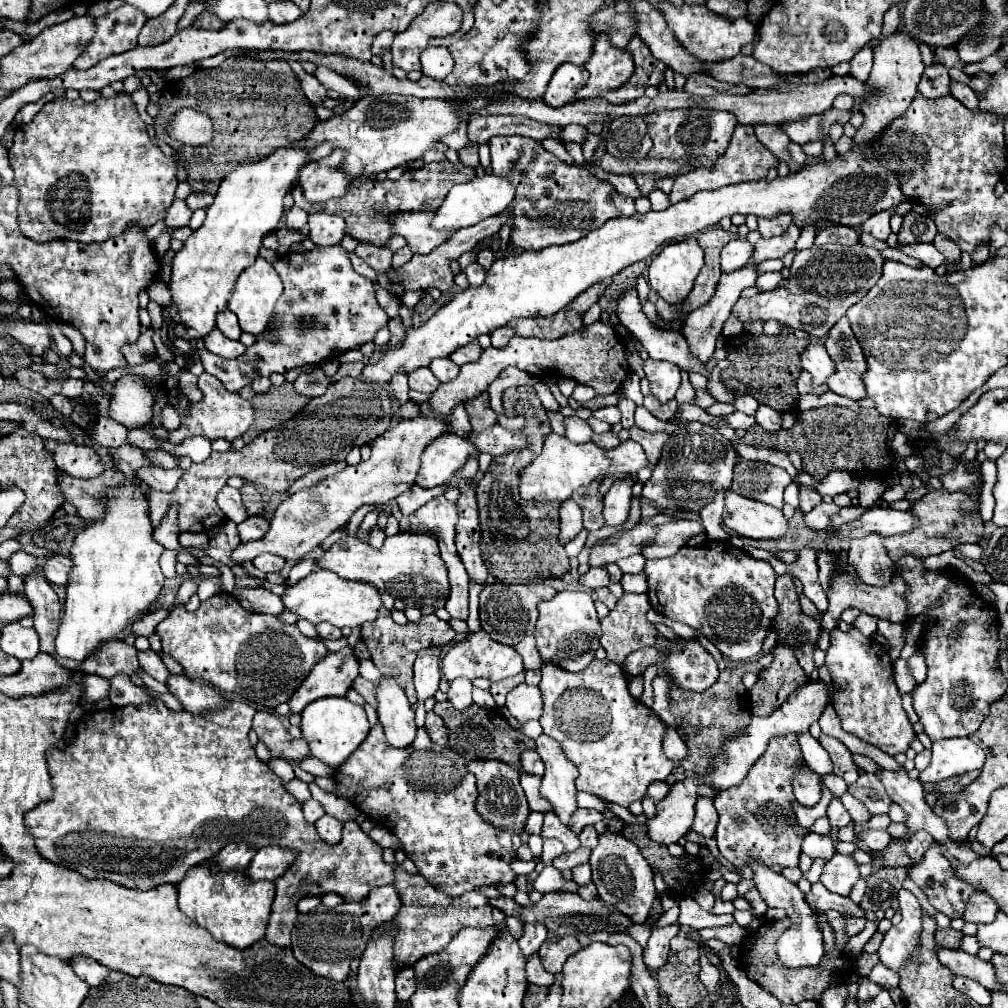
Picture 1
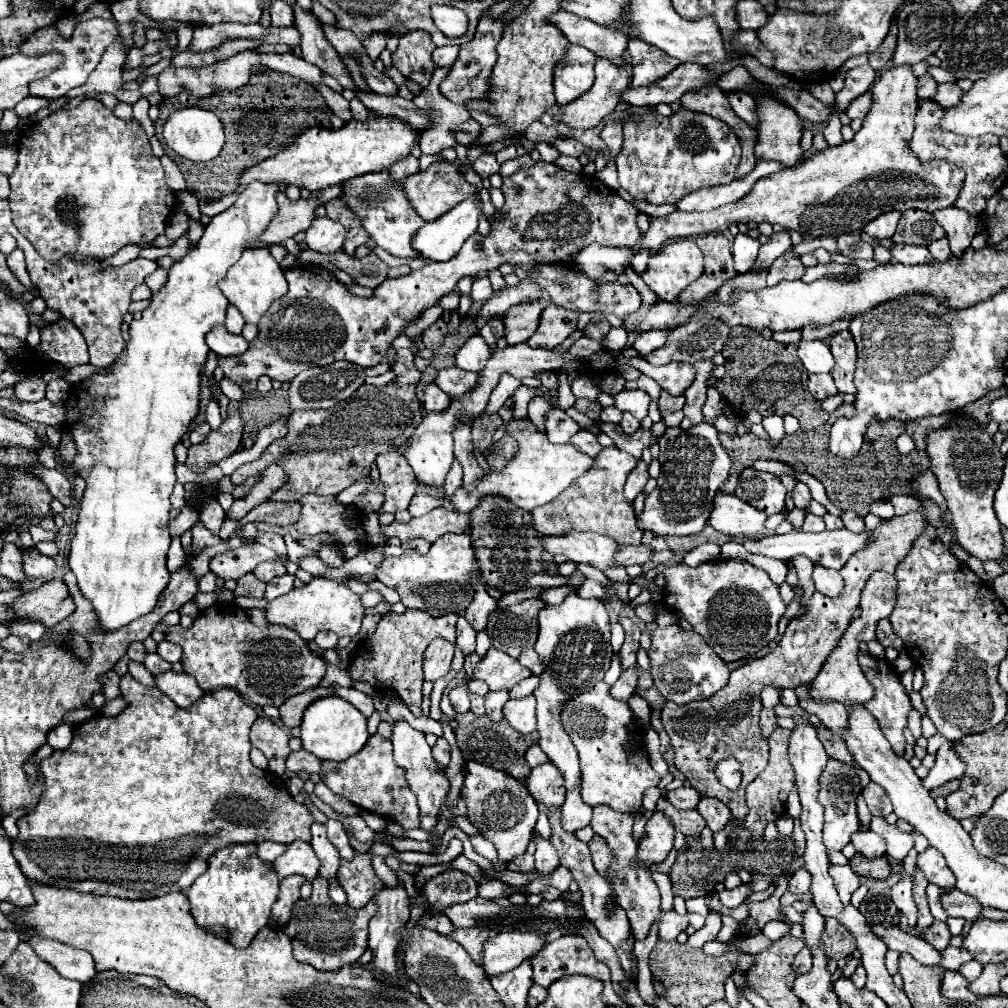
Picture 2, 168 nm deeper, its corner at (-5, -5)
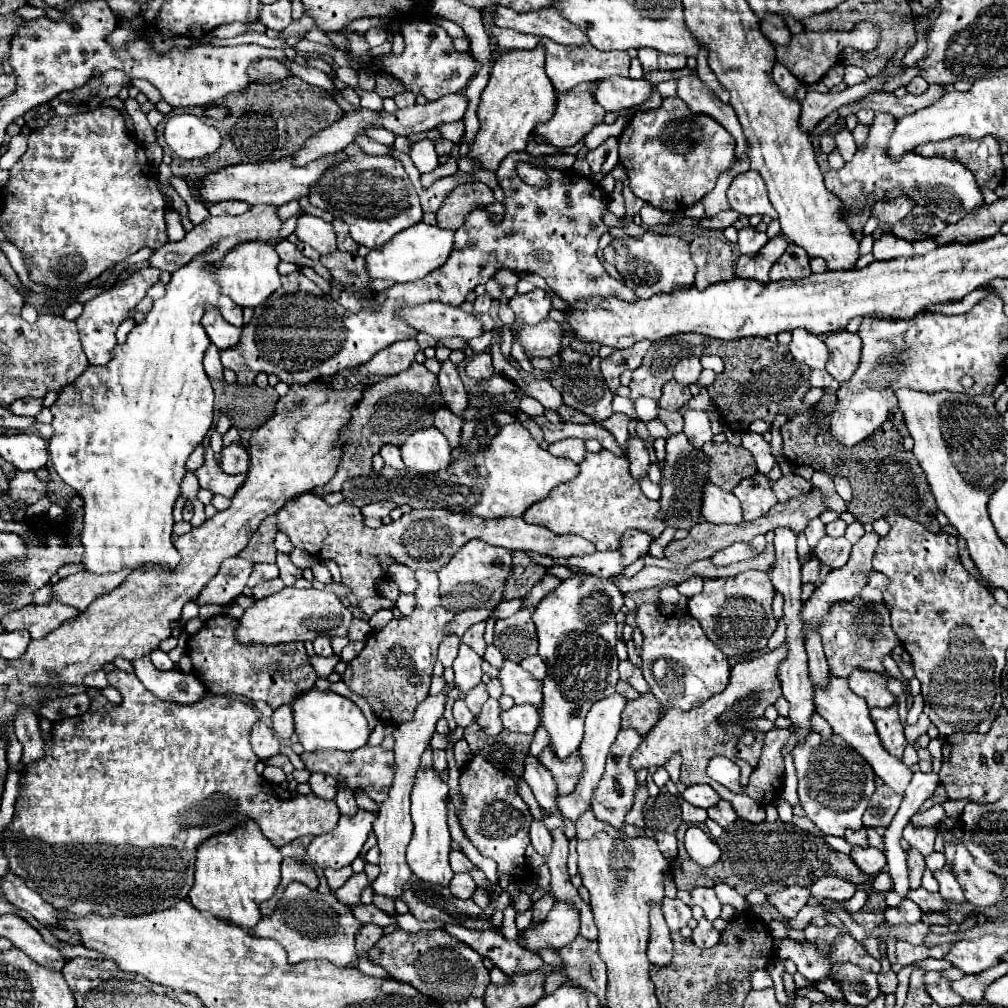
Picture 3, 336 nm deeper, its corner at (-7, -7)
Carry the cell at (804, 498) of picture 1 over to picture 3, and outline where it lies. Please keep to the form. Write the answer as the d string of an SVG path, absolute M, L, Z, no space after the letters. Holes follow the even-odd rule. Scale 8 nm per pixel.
M789 474L789 476L783 476L781 480L773 482L773 492L777 494L779 502L787 502L787 500L791 500L791 498L803 496L803 494L807 494L811 488L813 488L813 484L807 482L807 480L803 480L803 478L797 476L797 474Z

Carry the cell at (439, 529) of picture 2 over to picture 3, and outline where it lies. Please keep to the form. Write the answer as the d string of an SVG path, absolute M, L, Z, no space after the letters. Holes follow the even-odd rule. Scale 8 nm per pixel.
M309 492L299 496L293 504L283 506L277 512L277 526L289 536L293 546L307 550L319 560L333 560L341 568L343 584L349 586L359 600L377 596L375 584L379 578L387 576L391 558L409 566L411 570L439 570L451 560L451 556L469 540L479 538L493 546L503 546L507 550L527 550L545 554L551 558L571 558L593 554L597 548L593 542L587 542L583 536L565 534L557 536L543 526L527 524L523 518L493 518L483 520L471 514L455 514L445 508L433 510L413 510L403 514L391 524L379 528L369 528L363 522L363 514L351 502L339 502L329 506L321 496Z

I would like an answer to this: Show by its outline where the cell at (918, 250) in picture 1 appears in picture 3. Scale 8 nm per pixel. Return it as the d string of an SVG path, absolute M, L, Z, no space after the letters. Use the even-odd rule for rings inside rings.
M885 232L881 240L873 244L875 260L893 260L901 256L913 256L913 244L905 240L897 240L891 232Z

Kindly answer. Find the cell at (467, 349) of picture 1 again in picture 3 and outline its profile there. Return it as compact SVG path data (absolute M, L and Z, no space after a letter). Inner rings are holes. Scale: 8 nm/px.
M477 352L477 354L473 354L467 360L465 372L467 372L469 378L475 378L475 380L487 380L487 378L491 378L495 374L493 364L491 364L491 354L489 352Z

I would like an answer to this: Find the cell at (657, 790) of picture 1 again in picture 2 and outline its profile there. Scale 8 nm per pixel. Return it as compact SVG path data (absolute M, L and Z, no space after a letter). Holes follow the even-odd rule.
M681 786L681 788L677 788L677 790L667 792L665 798L669 798L671 804L677 806L677 808L695 810L697 804L699 804L699 800L701 800L701 794L699 794L693 786Z

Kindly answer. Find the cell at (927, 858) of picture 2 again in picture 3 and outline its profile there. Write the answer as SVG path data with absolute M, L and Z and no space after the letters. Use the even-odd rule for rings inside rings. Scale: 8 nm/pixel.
M947 866L941 868L941 870L937 870L937 872L933 872L933 876L939 882L939 892L941 892L943 898L947 898L949 902L955 902L955 904L965 902L963 890L961 890L959 882L955 880L955 874Z

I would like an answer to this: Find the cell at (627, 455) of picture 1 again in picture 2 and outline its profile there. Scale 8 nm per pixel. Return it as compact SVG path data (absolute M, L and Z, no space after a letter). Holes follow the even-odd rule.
M605 448L605 452L599 452L599 456L593 462L593 468L589 468L589 472L585 472L583 476L579 476L565 492L561 492L561 496L557 496L557 500L537 506L531 516L533 516L533 528L541 534L541 536L565 536L571 532L597 532L597 534L605 534L611 536L615 542L619 544L641 544L641 532L637 532L637 518L635 518L635 510L631 506L623 506L623 484L627 474L637 466L637 460L633 460L633 456L625 456L625 452L617 450L617 448Z

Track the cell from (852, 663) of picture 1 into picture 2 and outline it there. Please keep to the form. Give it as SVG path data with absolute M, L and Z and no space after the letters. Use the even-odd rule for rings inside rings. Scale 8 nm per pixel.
M859 652L859 660L861 660L861 670L865 672L865 676L869 678L869 682L875 686L875 698L869 700L865 704L865 708L875 716L875 720L879 722L885 738L891 742L893 750L897 756L903 756L905 752L905 736L903 736L903 728L907 726L907 714L911 710L911 702L909 702L909 696L903 688L903 684L899 682L899 676L895 674L895 670L891 668L891 664L883 662L883 660L877 660L869 654L863 654Z

